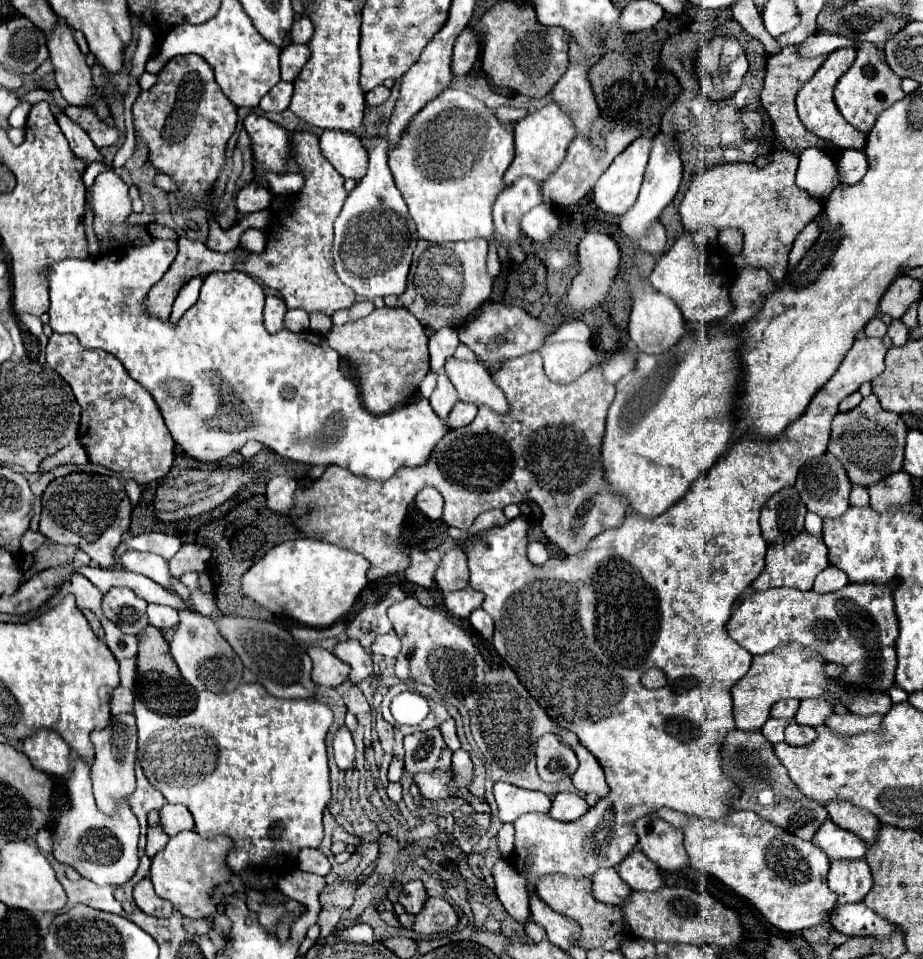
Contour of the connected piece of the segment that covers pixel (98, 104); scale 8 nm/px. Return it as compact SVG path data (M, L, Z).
M58 21L58 23L54 25L54 29L50 31L46 45L48 45L48 51L50 51L50 59L52 59L52 63L54 63L54 69L56 69L56 83L58 83L58 87L60 87L60 91L62 91L62 97L64 97L70 105L92 105L92 107L98 111L98 115L100 115L104 121L108 121L110 117L108 117L106 101L104 101L102 95L98 95L98 93L94 91L90 67L86 65L86 59L84 59L84 55L80 53L78 45L76 45L76 41L74 41L74 37L72 37L72 29L70 29L64 21Z

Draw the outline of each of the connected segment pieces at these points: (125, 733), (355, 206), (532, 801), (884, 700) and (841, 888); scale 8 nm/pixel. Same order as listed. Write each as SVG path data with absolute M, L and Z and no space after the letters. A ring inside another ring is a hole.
M120 713L120 717L112 717L108 727L100 731L92 731L92 743L96 747L96 759L92 763L92 783L94 797L102 811L114 811L116 799L128 799L128 795L136 789L134 779L134 759L136 759L136 717L134 713Z
M374 137L374 149L370 151L370 167L368 173L362 177L362 181L354 187L354 191L348 195L336 223L334 223L334 267L342 283L354 289L354 293L360 299L374 301L376 297L386 295L400 295L406 289L406 279L412 263L412 251L418 241L416 225L412 217L408 215L406 203L400 195L400 191L394 185L390 167L388 167L388 155L386 155L386 139Z
M496 783L494 797L498 803L498 817L502 823L514 823L520 815L536 811L548 813L552 799L542 791L518 789L510 783Z
M788 641L788 645L780 645L770 653L754 655L748 673L732 687L734 701L734 721L742 731L758 731L764 721L770 717L770 707L780 699L810 699L832 695L836 697L848 711L858 715L872 713L888 713L892 701L888 693L868 693L868 689L852 689L852 685L844 685L834 677L824 673L826 661L812 649L804 649L804 645L796 645L796 641Z
M830 861L828 887L838 895L838 903L858 903L872 889L870 867L860 861Z

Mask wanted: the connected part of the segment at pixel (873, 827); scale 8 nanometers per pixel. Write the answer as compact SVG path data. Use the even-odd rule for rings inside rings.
M832 801L832 805L826 805L826 811L836 825L856 833L868 845L876 841L880 823L866 809L856 809L856 805L848 805L846 801Z

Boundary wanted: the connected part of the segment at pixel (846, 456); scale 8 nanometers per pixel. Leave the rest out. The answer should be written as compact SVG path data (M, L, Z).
M868 395L862 403L846 413L838 413L832 421L832 437L828 443L828 453L834 455L848 471L852 483L872 485L884 475L900 471L904 461L904 437L906 425L896 413L888 413L876 399L876 395Z

